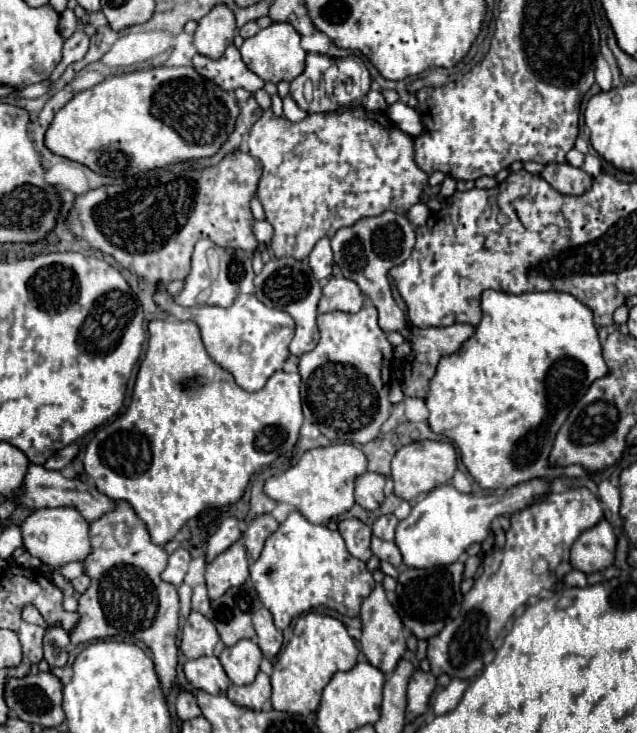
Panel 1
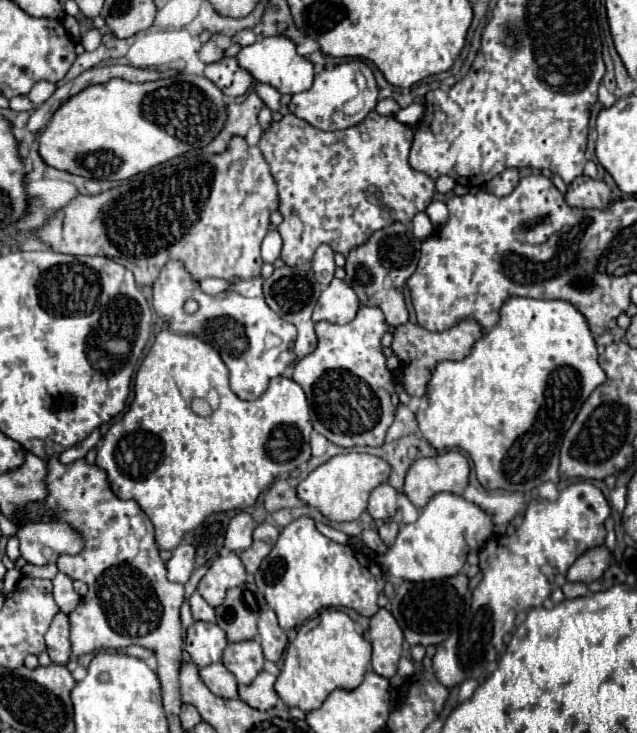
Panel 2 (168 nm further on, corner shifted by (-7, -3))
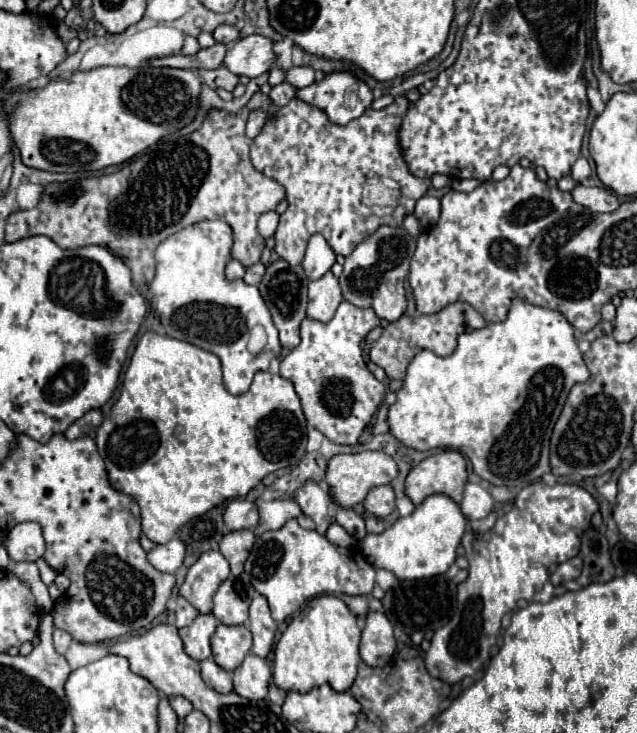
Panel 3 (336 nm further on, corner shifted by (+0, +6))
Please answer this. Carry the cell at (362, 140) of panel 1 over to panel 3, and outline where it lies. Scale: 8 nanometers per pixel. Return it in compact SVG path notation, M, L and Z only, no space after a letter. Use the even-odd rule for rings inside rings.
M396 97L390 107L380 111L368 109L362 117L340 127L332 125L328 117L320 113L320 109L300 99L292 99L264 125L252 143L250 159L260 173L280 181L286 189L288 209L280 215L280 223L274 233L274 251L284 261L290 265L300 265L308 239L314 233L324 235L338 255L350 255L360 241L372 235L382 225L382 219L372 215L362 203L362 187L366 179L374 175L398 181L402 191L398 211L392 211L384 223L402 225L404 217L414 211L416 201L426 195L430 179L414 177L408 171L398 143L398 131L408 105L410 103L406 97Z

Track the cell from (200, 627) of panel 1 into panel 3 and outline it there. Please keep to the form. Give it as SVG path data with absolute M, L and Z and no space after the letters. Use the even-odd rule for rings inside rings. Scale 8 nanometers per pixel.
M208 613L208 615L198 615L192 625L180 629L180 639L184 643L184 651L192 659L204 661L212 655L210 637L212 637L216 625L218 625L218 621Z

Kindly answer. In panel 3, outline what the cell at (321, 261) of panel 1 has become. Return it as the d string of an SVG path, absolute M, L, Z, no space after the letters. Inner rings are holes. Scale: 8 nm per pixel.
M314 235L306 247L306 255L302 261L302 267L306 271L308 279L320 279L330 271L330 267L336 263L336 255L332 247L326 243L324 237Z

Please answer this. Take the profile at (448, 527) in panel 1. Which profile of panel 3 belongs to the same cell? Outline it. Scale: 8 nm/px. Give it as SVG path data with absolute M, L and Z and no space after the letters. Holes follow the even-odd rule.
M432 495L412 515L400 517L384 533L366 535L358 545L366 561L376 569L388 569L398 579L428 579L446 573L454 563L466 523L460 507L450 497Z

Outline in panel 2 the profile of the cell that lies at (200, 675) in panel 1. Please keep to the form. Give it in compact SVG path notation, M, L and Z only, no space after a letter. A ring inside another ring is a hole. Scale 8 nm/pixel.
M221 662L201 668L199 676L213 694L219 694L221 698L237 698L237 682Z

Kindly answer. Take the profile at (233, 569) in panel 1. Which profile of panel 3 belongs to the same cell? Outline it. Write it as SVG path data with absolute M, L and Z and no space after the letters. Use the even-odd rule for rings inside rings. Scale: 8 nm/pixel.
M206 551L188 569L180 587L180 595L190 601L200 613L212 611L212 597L220 583L230 575L230 565L220 551Z

